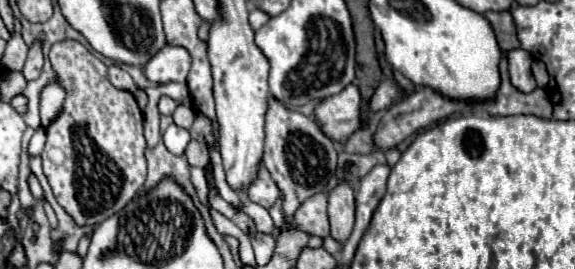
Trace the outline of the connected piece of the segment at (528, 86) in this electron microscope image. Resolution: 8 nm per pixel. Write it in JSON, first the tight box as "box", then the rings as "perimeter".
{"box":[509,50,537,92],"perimeter":[[[513,50],[509,52],[509,78],[511,78],[511,84],[519,90],[519,92],[533,92],[537,88],[535,84],[535,78],[531,74],[531,54],[527,50]]]}

